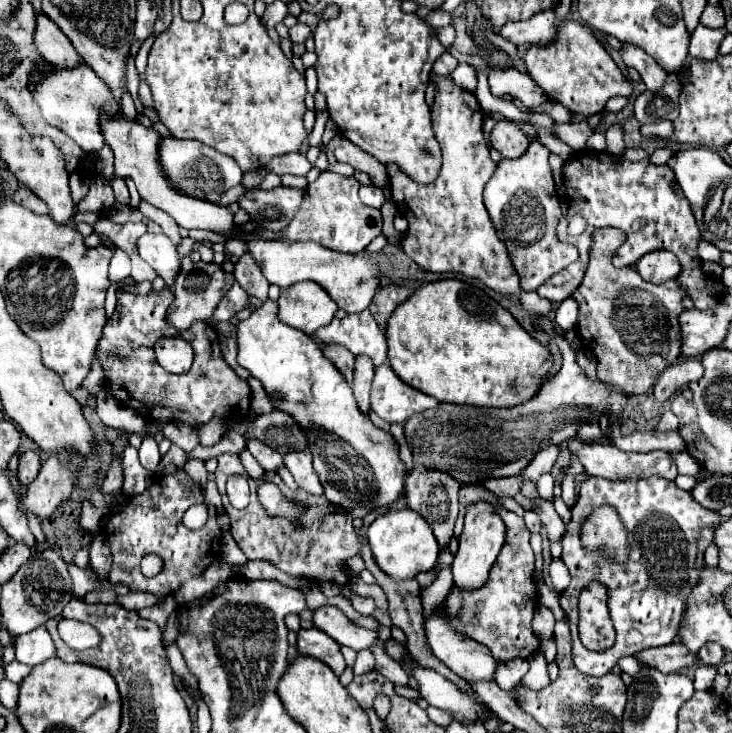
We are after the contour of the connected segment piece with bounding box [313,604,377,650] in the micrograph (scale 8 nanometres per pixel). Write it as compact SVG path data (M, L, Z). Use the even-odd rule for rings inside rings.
M329 604L319 606L313 612L313 622L315 622L315 626L319 630L327 632L341 646L349 646L353 650L371 648L375 644L375 640L377 640L377 632L355 626L337 606L329 606Z

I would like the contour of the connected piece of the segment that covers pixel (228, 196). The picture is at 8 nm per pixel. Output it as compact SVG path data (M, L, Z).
M238 185L234 188L231 188L229 190L225 191L222 194L221 198L216 203L221 206L227 206L231 203L236 202L237 198L239 198L239 196L241 196L241 194L244 194L247 191L248 190L244 189L244 187L242 187L241 185Z

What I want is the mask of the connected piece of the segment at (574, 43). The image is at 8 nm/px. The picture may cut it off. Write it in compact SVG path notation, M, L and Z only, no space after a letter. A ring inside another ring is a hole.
M577 20L559 22L559 40L547 46L531 46L525 50L525 64L529 76L537 86L551 98L567 106L573 114L581 114L585 118L599 114L611 96L629 96L631 82L623 78L621 70L601 46L601 42L593 36L591 28L583 26Z

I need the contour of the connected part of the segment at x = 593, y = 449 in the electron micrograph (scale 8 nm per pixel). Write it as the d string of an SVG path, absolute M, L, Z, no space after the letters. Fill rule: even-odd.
M577 438L569 444L571 454L577 454L581 464L585 466L585 472L589 476L601 476L601 478L609 478L609 480L629 480L629 478L647 478L647 476L661 476L667 480L675 480L677 476L677 466L673 462L673 456L665 450L655 450L655 452L623 452L611 444L601 444L601 442L593 442L593 444L583 444Z

